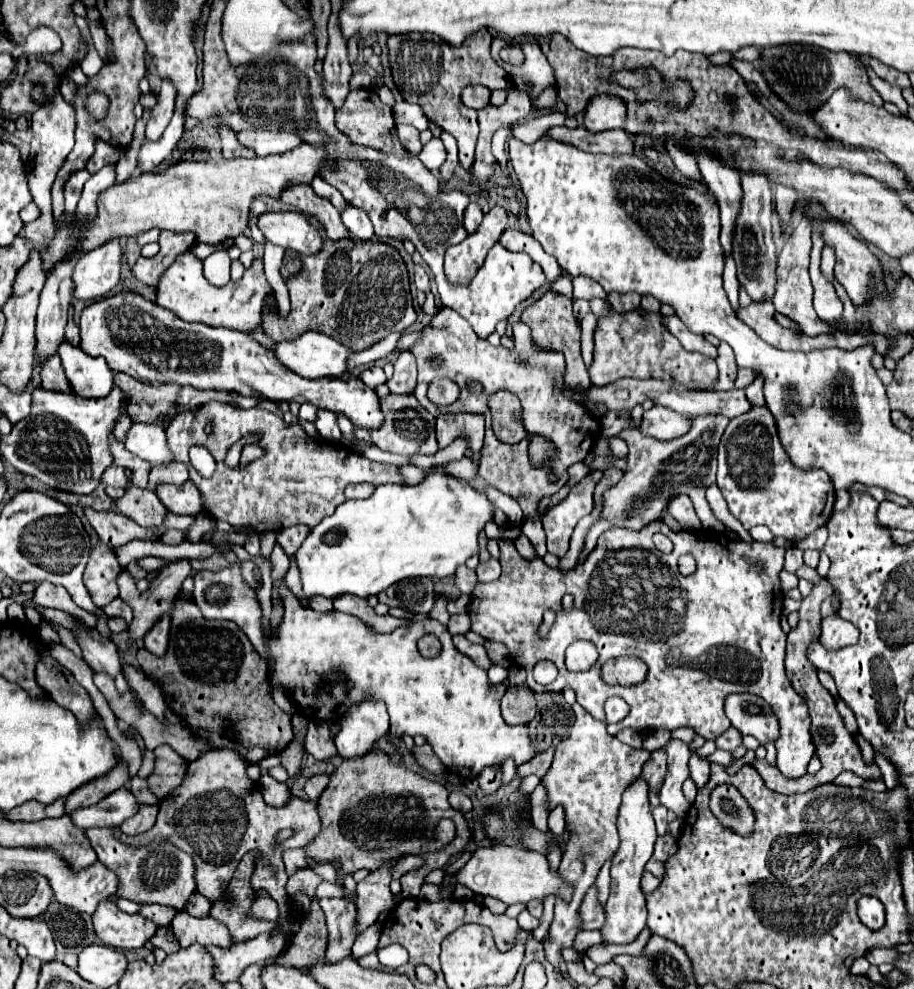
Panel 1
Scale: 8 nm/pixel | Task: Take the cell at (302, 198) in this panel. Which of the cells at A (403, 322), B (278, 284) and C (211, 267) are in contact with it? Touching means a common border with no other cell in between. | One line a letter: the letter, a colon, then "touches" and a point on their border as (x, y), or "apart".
A: touches (325, 231)
B: apart
C: apart

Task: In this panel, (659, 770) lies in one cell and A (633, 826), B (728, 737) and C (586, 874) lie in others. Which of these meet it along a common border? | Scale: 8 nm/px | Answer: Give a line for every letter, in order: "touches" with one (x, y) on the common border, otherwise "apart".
A: touches (647, 789)
B: apart
C: touches (645, 763)

